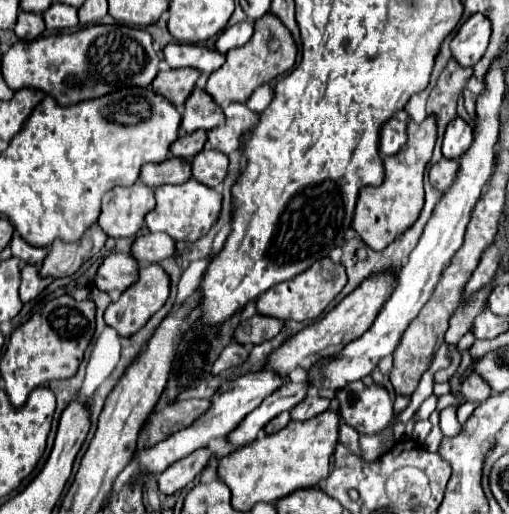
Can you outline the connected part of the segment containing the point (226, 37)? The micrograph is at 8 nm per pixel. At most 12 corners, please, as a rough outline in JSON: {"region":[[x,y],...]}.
{"region":[[237,23],[219,35],[215,49],[225,55],[245,45],[253,23]]}

